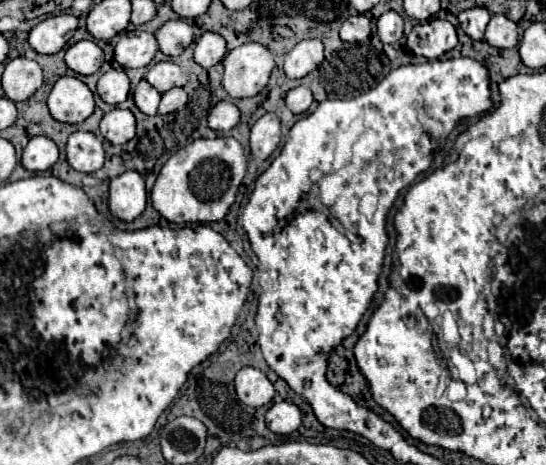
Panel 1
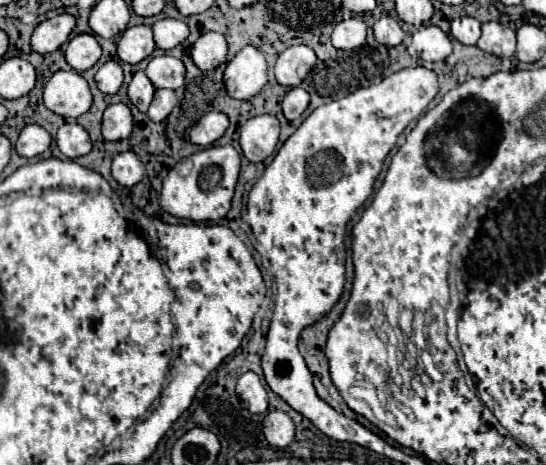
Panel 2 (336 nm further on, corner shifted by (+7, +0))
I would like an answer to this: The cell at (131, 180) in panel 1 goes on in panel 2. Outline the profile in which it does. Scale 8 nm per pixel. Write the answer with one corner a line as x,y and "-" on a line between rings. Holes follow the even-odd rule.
133,151
119,153
113,159
113,169
111,171
113,171
115,181
119,185
123,185
123,187
133,187
145,175
145,167
143,167
143,163
139,161
139,157

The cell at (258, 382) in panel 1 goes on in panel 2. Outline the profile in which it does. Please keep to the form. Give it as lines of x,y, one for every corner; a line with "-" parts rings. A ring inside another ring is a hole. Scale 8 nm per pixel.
247,371
247,373
243,373
239,377
239,381
237,381
237,395
239,395
243,407
249,413
265,413
267,407
269,407
267,391
261,385
261,379
253,371

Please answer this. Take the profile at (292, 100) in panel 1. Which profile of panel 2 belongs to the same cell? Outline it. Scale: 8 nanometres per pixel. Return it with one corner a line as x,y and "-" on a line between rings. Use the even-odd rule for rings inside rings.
291,89
285,99
283,99
283,113
289,121
295,121
301,117
301,113
307,109
309,105
309,93
305,89

